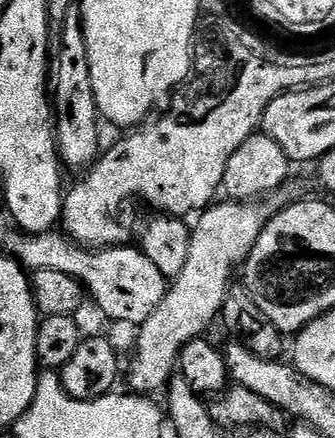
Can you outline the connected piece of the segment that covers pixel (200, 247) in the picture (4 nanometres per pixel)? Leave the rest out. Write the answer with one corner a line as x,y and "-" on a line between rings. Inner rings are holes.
277,191
266,203
222,201
210,205
192,225
190,251
182,271
171,282
168,294
158,303
154,315
138,326
136,354
132,357
132,370
127,370
126,381
132,384
136,395
156,395
171,382
178,369
180,352
191,341
203,338
212,320
221,316
235,269
247,260
260,232
272,220
274,211
285,208
283,192

